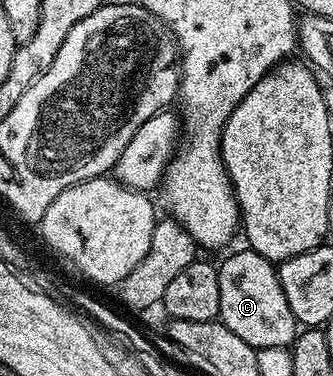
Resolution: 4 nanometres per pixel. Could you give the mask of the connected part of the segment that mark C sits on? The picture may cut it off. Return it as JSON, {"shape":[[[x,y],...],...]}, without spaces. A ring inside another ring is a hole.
{"shape":[[[244,248],[244,253],[227,257],[218,266],[220,281],[220,309],[218,320],[223,322],[233,335],[245,339],[253,348],[290,347],[295,344],[297,322],[289,311],[289,299],[281,291],[276,266],[266,261],[254,249]]]}

